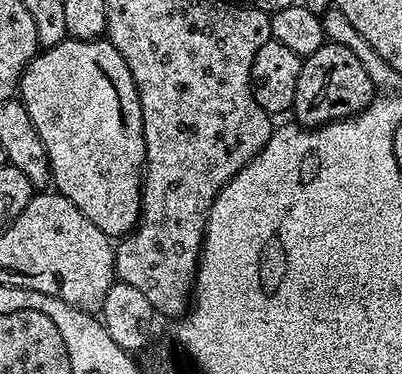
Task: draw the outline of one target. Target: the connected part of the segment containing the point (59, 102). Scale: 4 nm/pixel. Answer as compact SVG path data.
M68 36L61 44L40 49L39 53L27 63L27 69L23 71L23 76L19 79L17 94L22 101L23 107L29 112L29 120L33 124L33 128L39 133L47 149L47 158L51 162L51 180L54 189L58 193L64 194L73 204L77 204L77 208L81 213L89 216L89 220L93 220L93 224L97 224L97 228L101 228L101 232L105 232L108 238L119 240L130 234L135 229L135 225L139 223L139 212L143 205L143 176L147 160L147 149L145 148L145 136L143 135L141 100L135 87L133 72L129 72L129 64L125 64L125 56L121 56L121 52L117 52L117 48L113 48L113 44L103 38L81 40L80 38Z

